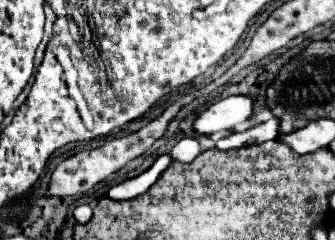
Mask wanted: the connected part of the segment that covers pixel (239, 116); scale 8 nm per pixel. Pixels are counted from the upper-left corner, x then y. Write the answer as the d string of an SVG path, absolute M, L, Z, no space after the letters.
M229 96L215 104L211 104L203 114L199 114L195 122L195 130L199 134L215 134L227 132L237 124L245 124L253 118L255 102L251 96Z

